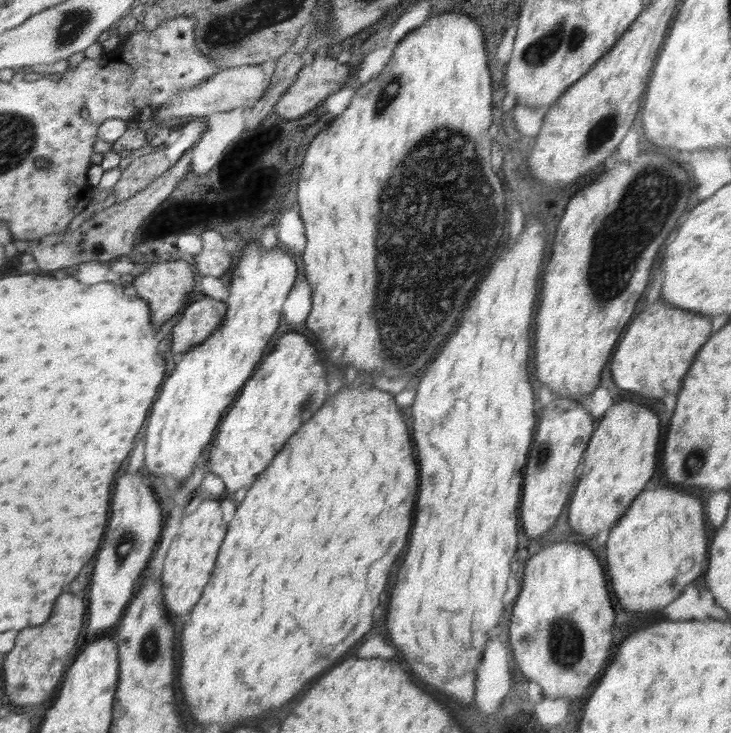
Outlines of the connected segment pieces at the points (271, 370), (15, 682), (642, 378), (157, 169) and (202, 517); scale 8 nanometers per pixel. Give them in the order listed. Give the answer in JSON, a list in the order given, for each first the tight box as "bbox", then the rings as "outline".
[{"bbox":[206,332,328,496],"outline":[[[292,332],[278,338],[274,349],[261,359],[252,377],[244,383],[241,392],[219,423],[218,434],[211,443],[210,455],[206,462],[208,472],[213,472],[224,481],[227,496],[232,496],[242,488],[250,488],[252,482],[274,460],[286,441],[322,408],[328,396],[325,368],[312,342],[308,342],[306,336]]]},{"bbox":[4,594,86,706],"outline":[[[64,594],[60,596],[60,604],[56,604],[56,612],[52,612],[52,620],[48,620],[48,624],[40,624],[32,630],[26,628],[18,634],[16,648],[12,648],[12,652],[4,660],[4,688],[8,688],[10,702],[18,706],[40,704],[54,692],[54,688],[62,680],[62,672],[71,668],[72,650],[76,646],[80,628],[84,624],[84,616],[86,616],[84,600],[74,594]]]},{"bbox":[610,298,712,400],"outline":[[[658,298],[632,320],[624,338],[620,340],[610,362],[614,384],[624,392],[648,400],[676,394],[682,386],[682,378],[692,366],[696,352],[708,342],[710,332],[712,326],[708,316],[676,308]]]},{"bbox":[111,143,170,202],"outline":[[[164,143],[156,146],[153,153],[134,159],[122,170],[121,178],[111,188],[114,190],[115,202],[132,198],[167,171],[170,165],[164,155],[166,147]]]},{"bbox":[161,500,227,619],"outline":[[[203,500],[194,513],[181,520],[178,535],[173,538],[166,552],[161,575],[165,607],[174,619],[180,615],[190,614],[194,604],[202,596],[208,578],[212,576],[216,566],[216,559],[226,533],[227,524],[222,519],[218,500]]]}]

